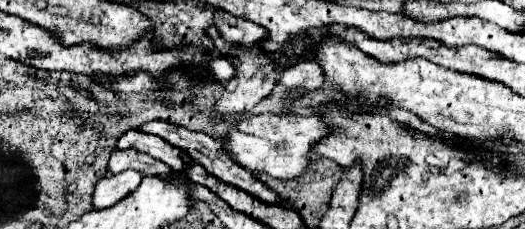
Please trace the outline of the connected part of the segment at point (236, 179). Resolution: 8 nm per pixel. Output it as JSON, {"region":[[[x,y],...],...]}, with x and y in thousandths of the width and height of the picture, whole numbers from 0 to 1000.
{"region":[[[286,528],[286,537],[274,537],[274,546],[267,555],[267,572],[301,590],[301,598],[309,598],[316,624],[350,651],[373,712],[381,712],[400,764],[415,773],[419,790],[427,790],[427,799],[434,799],[434,808],[446,808],[446,817],[453,817],[453,825],[465,825],[469,843],[476,843],[480,860],[488,860],[488,869],[495,869],[495,878],[510,878],[510,886],[518,886],[518,895],[526,895],[526,886],[533,895],[533,886],[537,886],[537,860],[533,860],[526,834],[518,834],[507,799],[499,799],[480,747],[472,747],[472,738],[465,738],[461,721],[453,721],[453,712],[438,686],[438,668],[427,651],[427,624],[415,616],[415,607],[408,607],[404,590],[392,590],[392,581],[381,581],[381,572],[362,572],[362,563],[354,563],[354,555],[343,555],[343,546],[331,546],[331,537],[320,537],[320,528]]]}

